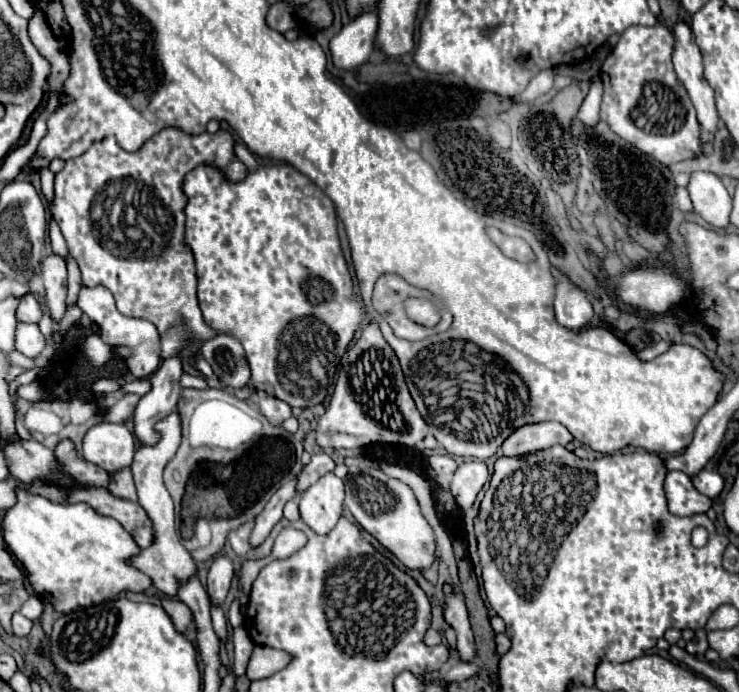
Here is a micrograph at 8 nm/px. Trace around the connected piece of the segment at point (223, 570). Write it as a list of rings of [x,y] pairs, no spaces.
[[[227,556],[215,558],[215,562],[211,564],[211,570],[209,570],[209,576],[207,576],[207,594],[209,594],[211,604],[223,606],[233,576],[235,576],[233,562]]]

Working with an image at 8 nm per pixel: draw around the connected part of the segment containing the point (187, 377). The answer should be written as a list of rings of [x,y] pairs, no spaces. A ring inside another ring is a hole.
[[[183,374],[179,384],[181,384],[181,390],[185,390],[185,388],[207,388],[207,382],[203,378],[195,378],[191,374]]]

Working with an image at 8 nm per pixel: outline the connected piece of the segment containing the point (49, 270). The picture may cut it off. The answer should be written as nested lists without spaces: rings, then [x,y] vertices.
[[[51,254],[43,260],[41,276],[45,282],[45,300],[49,312],[55,322],[59,322],[65,314],[65,296],[67,296],[67,270],[65,260],[59,254]]]

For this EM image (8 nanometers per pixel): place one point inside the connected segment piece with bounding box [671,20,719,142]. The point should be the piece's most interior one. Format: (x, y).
(687, 57)

